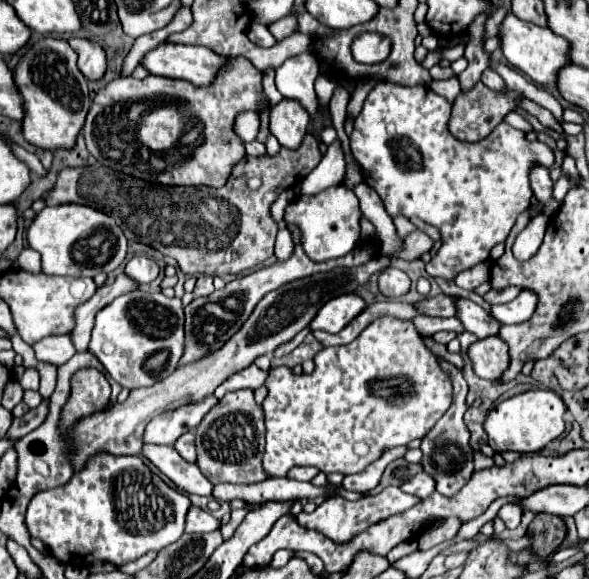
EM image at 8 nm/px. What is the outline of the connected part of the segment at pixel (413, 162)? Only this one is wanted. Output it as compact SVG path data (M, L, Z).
M380 82L368 94L354 122L350 146L362 164L366 184L380 194L392 218L418 216L438 228L442 248L426 272L454 280L458 272L486 260L498 242L506 242L518 214L530 206L530 164L542 162L550 168L554 152L542 142L526 142L522 130L504 122L484 140L468 146L452 138L448 118L450 102L428 86Z

